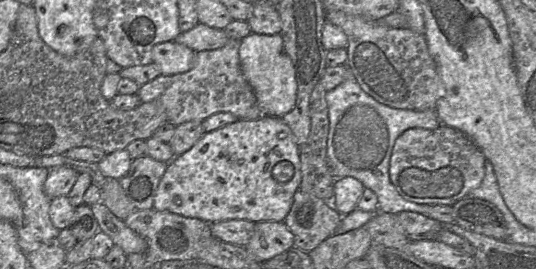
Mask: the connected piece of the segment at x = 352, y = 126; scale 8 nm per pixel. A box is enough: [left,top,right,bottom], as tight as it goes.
[326,69,442,215]

